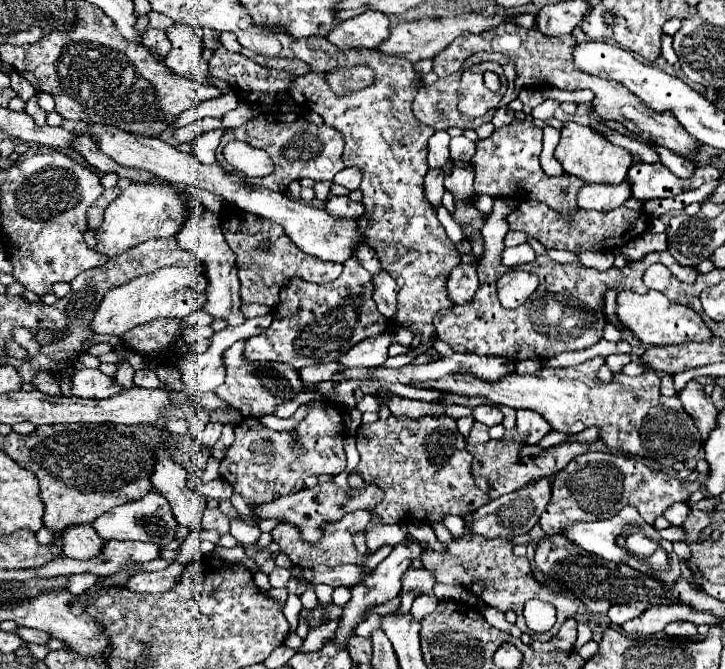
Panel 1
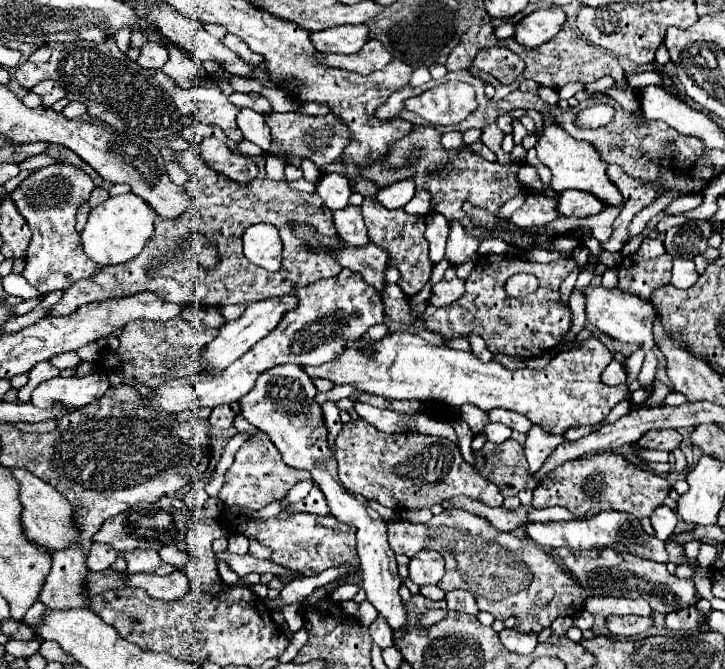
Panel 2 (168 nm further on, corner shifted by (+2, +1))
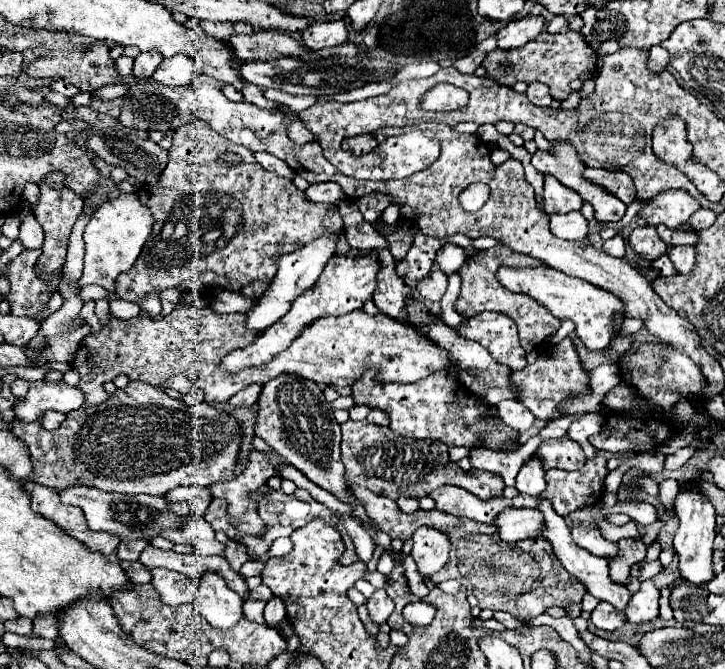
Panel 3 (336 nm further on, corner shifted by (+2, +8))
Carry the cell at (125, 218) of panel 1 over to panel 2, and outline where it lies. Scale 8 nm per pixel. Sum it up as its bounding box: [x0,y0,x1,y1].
[81,192,157,266]

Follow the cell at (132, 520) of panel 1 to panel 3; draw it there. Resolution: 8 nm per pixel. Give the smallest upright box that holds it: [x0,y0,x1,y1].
[55,485,185,541]

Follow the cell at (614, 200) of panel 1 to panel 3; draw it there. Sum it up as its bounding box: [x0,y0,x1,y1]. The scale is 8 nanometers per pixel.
[541,175,583,215]

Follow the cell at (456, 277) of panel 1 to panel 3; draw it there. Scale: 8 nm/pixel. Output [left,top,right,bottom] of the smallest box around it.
[417,269,447,301]

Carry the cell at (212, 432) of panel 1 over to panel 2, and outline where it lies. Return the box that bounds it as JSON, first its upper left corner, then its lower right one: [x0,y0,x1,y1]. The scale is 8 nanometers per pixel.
[209,402,239,430]

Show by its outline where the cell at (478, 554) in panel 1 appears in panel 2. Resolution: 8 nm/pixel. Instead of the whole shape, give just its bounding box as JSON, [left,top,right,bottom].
[387,508,587,634]

